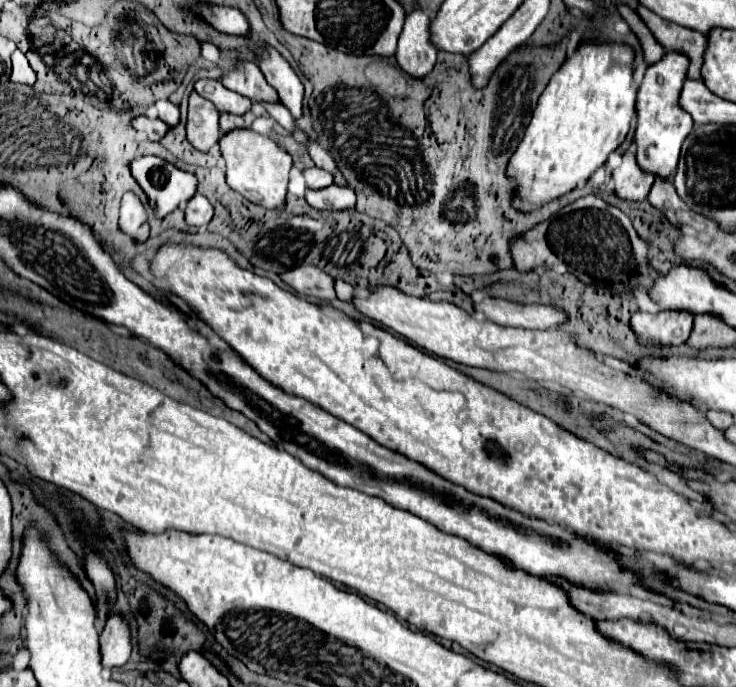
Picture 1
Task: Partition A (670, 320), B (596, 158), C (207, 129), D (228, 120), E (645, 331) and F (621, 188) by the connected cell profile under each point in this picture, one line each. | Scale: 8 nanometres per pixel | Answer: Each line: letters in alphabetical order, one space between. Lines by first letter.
A E
B
C
D
F

